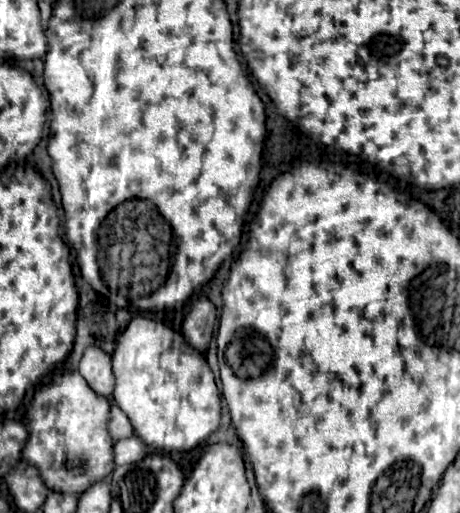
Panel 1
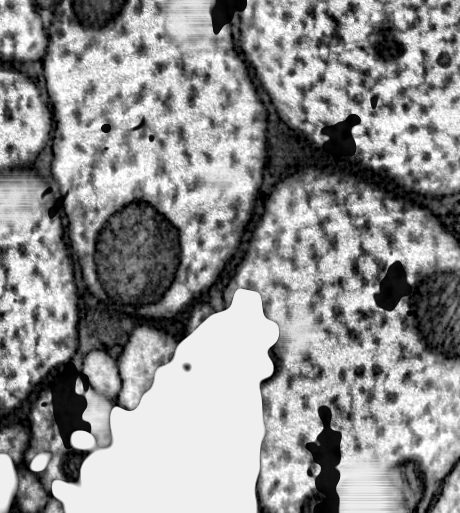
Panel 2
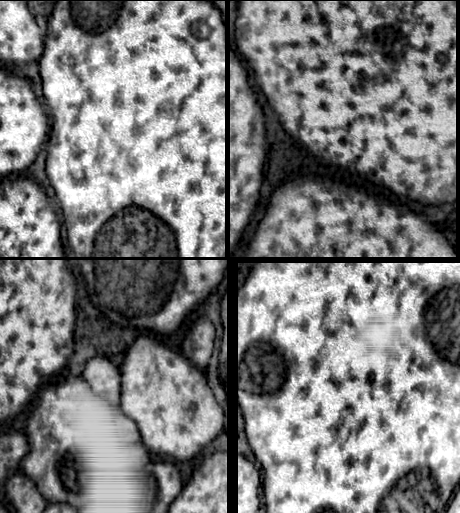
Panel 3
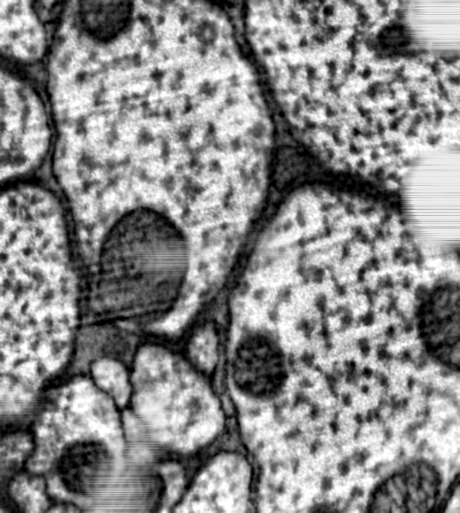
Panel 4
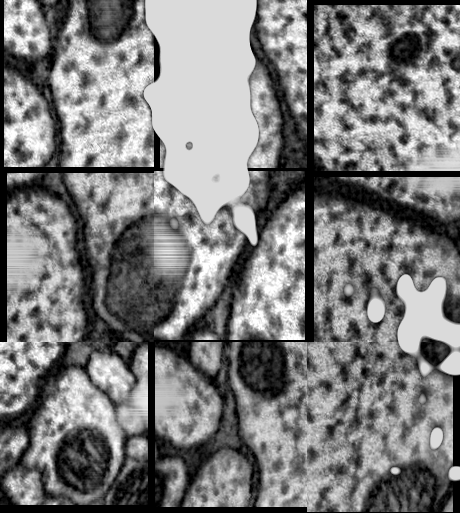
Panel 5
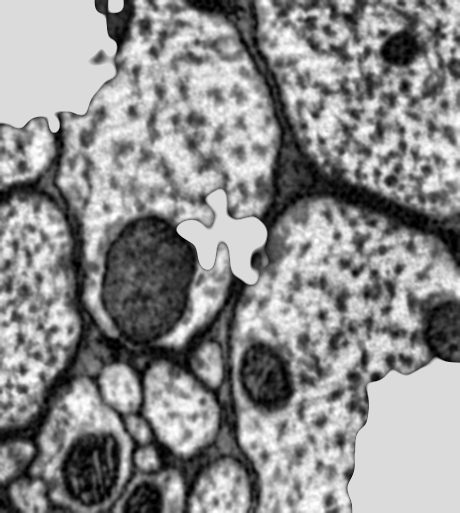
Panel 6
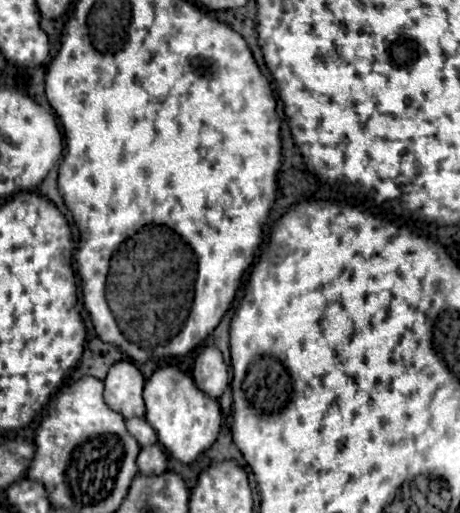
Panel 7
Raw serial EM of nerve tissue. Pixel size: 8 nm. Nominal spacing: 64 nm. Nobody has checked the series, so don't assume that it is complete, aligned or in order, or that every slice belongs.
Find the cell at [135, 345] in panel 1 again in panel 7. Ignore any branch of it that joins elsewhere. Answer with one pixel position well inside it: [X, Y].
[187, 420]

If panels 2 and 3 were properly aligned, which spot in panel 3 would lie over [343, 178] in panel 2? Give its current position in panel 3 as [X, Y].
[339, 179]

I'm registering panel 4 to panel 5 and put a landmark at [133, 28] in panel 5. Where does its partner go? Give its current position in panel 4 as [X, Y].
[130, 32]

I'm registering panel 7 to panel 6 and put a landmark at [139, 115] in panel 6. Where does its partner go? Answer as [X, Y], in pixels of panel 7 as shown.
[139, 115]

